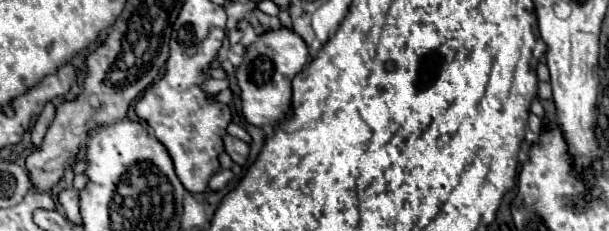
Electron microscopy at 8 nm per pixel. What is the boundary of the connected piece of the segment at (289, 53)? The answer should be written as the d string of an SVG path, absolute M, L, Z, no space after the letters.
M286 26L270 28L262 36L258 36L252 44L246 46L246 54L242 64L236 68L236 82L240 88L242 114L248 124L262 126L270 124L276 118L282 120L290 110L292 96L292 78L304 68L308 56L306 42Z

